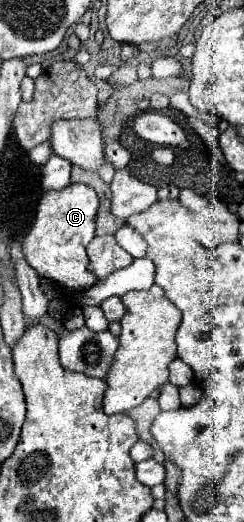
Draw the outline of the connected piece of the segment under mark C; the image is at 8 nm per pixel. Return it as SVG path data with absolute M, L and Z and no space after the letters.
M70 184L64 190L44 192L38 202L30 232L24 238L24 254L28 264L40 276L56 280L68 292L94 286L98 280L94 274L88 274L90 260L86 256L86 246L94 238L96 212L98 196L84 184Z

